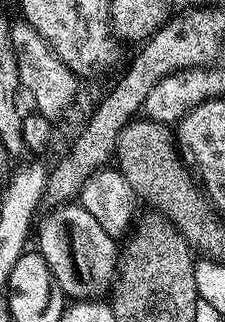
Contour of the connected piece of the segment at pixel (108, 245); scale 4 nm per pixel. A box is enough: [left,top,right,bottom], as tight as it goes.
[38,203,117,299]

